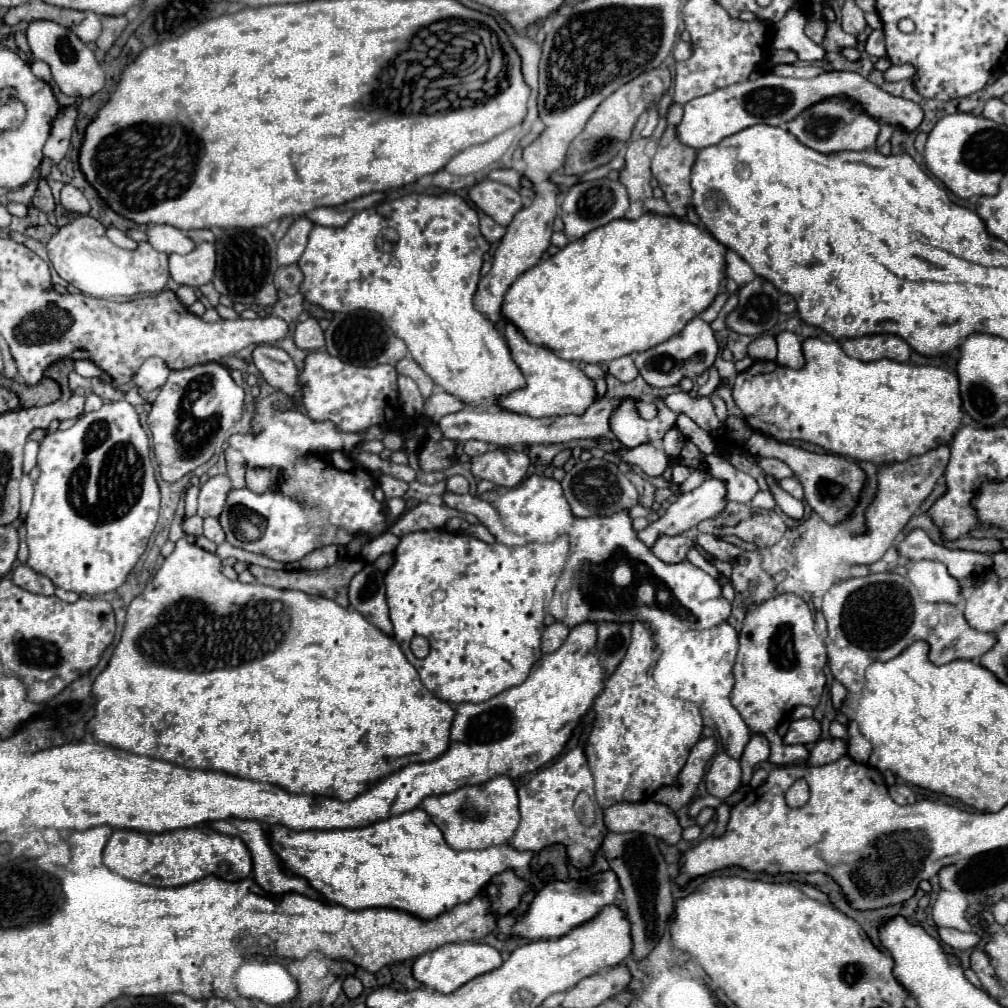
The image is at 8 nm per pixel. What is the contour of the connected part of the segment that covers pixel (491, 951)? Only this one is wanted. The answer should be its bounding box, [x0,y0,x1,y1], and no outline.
[412,942,503,993]

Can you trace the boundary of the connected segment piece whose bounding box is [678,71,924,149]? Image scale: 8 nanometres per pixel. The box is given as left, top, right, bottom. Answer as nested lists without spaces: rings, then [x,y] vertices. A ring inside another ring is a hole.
[[[824,71],[812,79],[778,77],[778,75],[766,73],[766,75],[760,75],[756,81],[750,81],[750,79],[740,81],[730,87],[716,89],[710,95],[692,99],[684,107],[684,117],[682,117],[682,123],[678,125],[678,137],[684,145],[690,145],[694,149],[718,145],[724,137],[730,137],[742,129],[758,125],[758,123],[780,127],[780,125],[796,119],[804,109],[808,109],[816,103],[822,103],[830,97],[846,99],[848,105],[860,107],[864,113],[868,113],[878,123],[902,127],[908,133],[918,129],[924,119],[924,111],[918,103],[902,99],[902,97],[894,97],[854,71]]]

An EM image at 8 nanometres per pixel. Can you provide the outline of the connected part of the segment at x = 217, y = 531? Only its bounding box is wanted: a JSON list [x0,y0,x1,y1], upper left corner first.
[204,517,224,543]

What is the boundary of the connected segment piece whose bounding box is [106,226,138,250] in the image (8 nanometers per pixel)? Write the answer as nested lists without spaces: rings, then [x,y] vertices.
[[[114,226],[108,227],[106,229],[106,235],[113,243],[119,247],[128,250],[135,250],[138,246],[136,241],[130,239],[124,232],[116,229]]]

